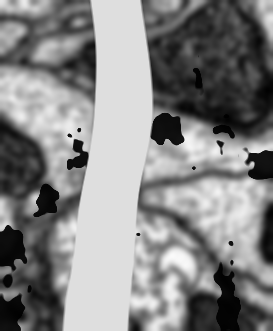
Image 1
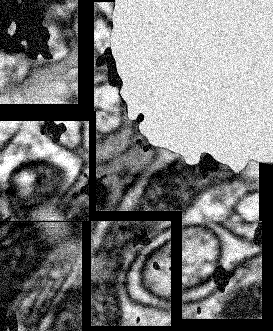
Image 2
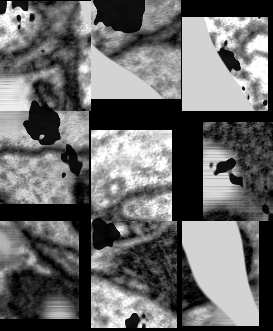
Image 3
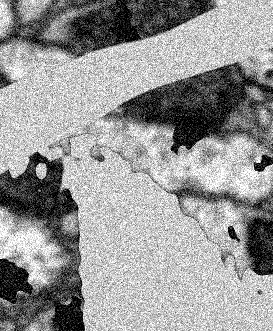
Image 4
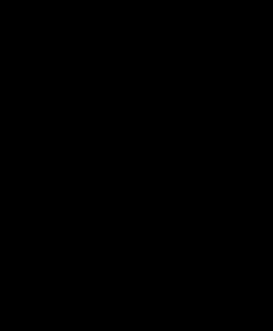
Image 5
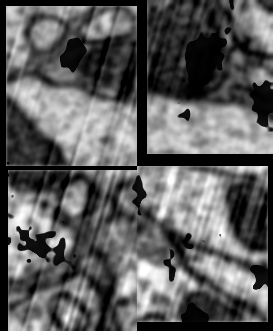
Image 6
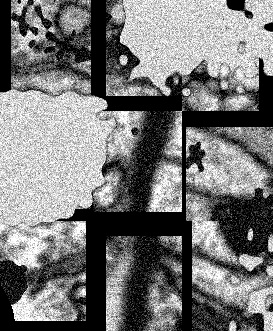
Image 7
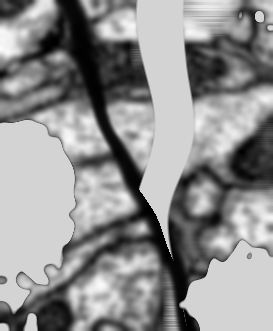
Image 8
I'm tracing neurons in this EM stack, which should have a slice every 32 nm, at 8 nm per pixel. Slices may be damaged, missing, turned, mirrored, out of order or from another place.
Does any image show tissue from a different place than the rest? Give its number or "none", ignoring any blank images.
2

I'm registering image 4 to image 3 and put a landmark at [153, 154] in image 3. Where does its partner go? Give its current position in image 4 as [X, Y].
[143, 166]

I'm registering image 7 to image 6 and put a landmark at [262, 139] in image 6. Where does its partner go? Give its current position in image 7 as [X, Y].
[224, 163]

